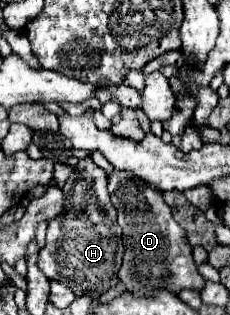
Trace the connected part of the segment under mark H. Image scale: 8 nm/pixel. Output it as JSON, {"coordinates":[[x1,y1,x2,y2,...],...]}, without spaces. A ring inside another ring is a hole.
{"coordinates":[[92,156,80,158,72,176,62,186,64,210,48,224,46,246,40,250,38,266,50,280,66,282,76,296,94,294,98,298,108,288,118,284,116,272,122,264,122,230,116,222,116,210,106,190,106,172,98,168],[52,234,52,236,50,236]]}

